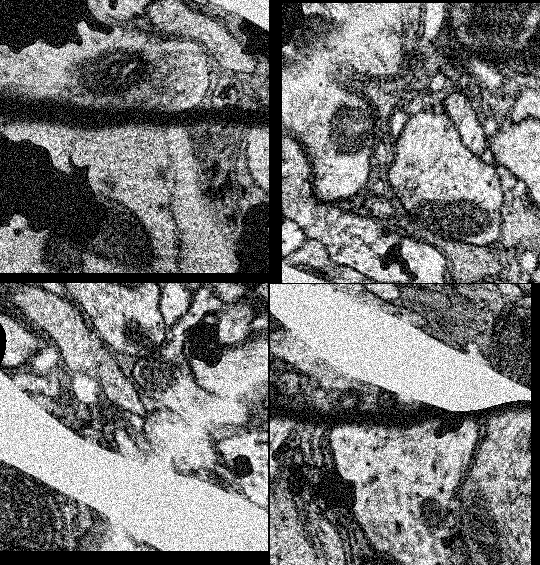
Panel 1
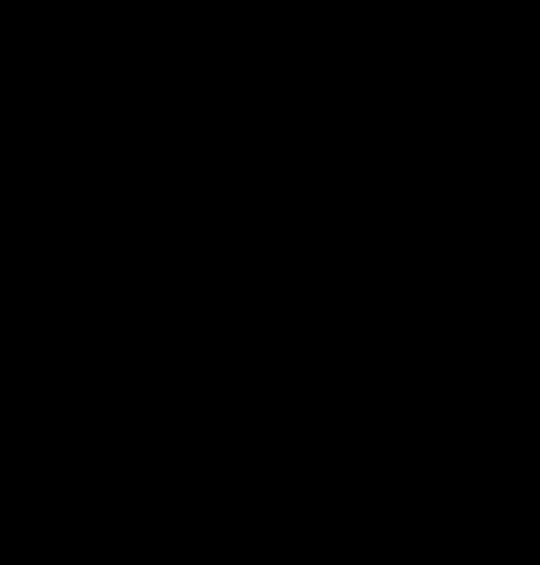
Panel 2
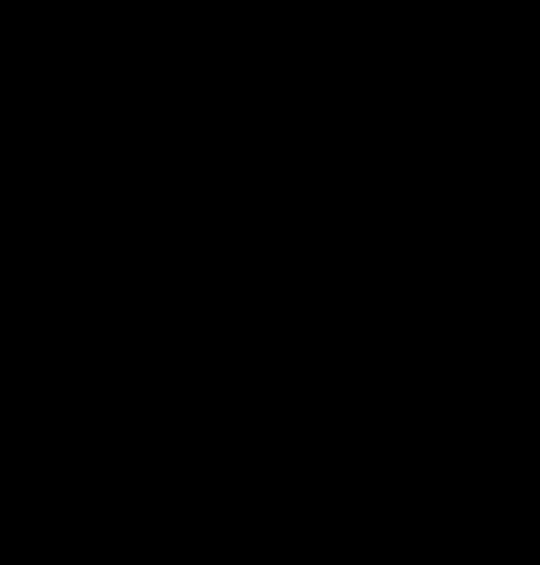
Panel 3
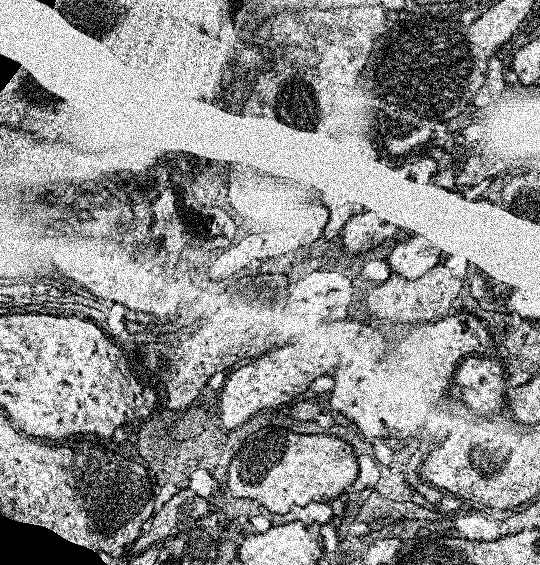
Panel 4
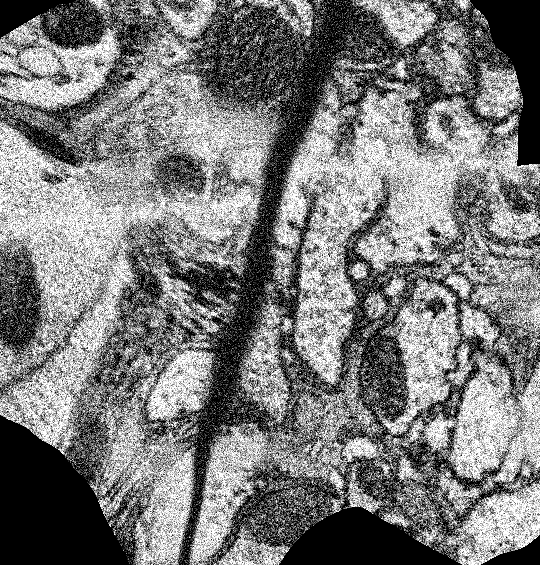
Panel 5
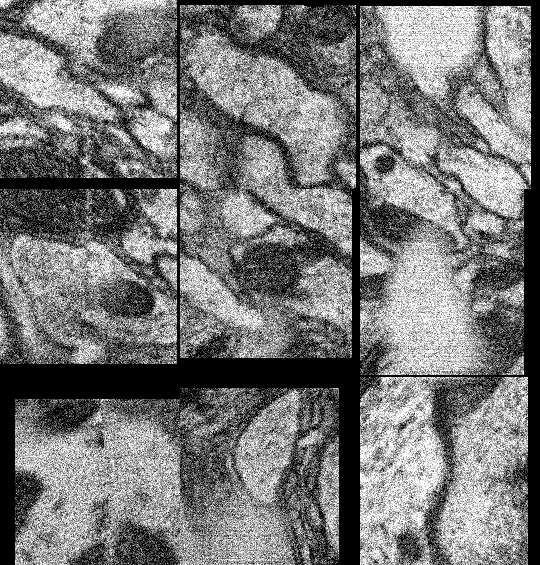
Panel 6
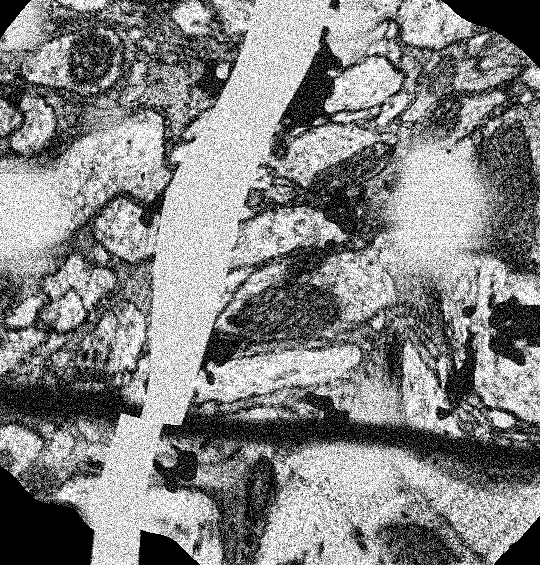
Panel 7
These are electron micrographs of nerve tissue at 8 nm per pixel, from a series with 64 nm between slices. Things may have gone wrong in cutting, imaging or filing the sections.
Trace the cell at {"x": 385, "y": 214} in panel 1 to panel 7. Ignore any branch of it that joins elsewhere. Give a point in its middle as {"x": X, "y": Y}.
{"x": 281, "y": 194}

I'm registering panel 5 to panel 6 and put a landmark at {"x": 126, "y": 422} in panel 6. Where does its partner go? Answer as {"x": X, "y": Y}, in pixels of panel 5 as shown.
{"x": 85, "y": 198}

